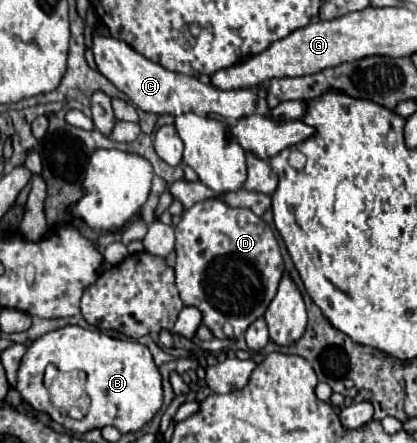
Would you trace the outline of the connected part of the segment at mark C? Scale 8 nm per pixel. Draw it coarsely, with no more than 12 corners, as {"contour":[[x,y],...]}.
{"contour":[[93,33],[101,75],[149,113],[239,119],[257,93],[173,73]]}

